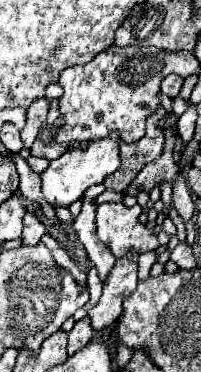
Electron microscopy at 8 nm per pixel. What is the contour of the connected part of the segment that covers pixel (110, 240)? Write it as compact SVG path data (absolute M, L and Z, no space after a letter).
M102 203L96 209L96 229L102 243L110 247L114 257L128 257L130 251L146 253L158 247L152 231L138 221L140 205L126 207L124 203Z

